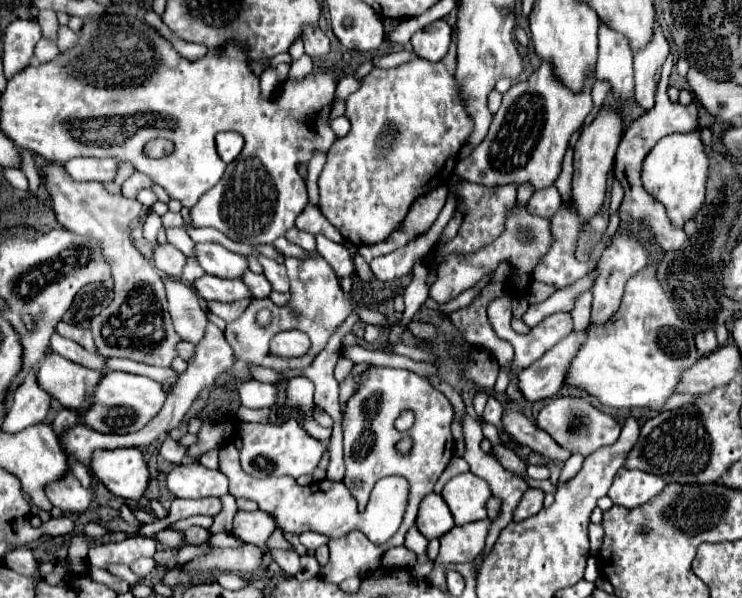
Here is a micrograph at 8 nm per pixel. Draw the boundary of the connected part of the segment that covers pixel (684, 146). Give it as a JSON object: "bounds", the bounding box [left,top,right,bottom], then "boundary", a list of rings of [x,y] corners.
{"bounds":[643,128,709,228],"boundary":[[[699,128],[687,134],[671,134],[661,138],[647,156],[647,162],[643,162],[643,184],[655,198],[659,198],[659,202],[667,206],[667,216],[677,228],[683,228],[689,218],[695,218],[701,204],[705,202],[707,168],[709,158],[705,154]]]}

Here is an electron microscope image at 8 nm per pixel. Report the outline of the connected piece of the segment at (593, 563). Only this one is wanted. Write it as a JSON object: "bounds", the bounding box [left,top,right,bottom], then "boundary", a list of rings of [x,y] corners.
{"bounds":[583,556,601,582],"boundary":[[[589,556],[583,578],[589,582],[596,582],[601,575],[597,568],[597,558]]]}

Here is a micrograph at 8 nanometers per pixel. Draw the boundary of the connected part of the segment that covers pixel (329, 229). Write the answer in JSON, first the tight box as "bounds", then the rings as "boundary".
{"bounds":[295,206,345,244],"boundary":[[[307,206],[295,220],[295,226],[299,230],[305,230],[309,234],[317,234],[317,232],[323,232],[329,240],[337,242],[337,244],[343,244],[345,240],[341,238],[341,234],[327,222],[327,218],[321,214],[321,210],[317,206]]]}

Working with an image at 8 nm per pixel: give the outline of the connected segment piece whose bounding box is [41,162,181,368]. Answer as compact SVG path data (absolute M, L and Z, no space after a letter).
M47 162L41 168L41 178L53 200L53 212L59 224L77 234L97 236L105 258L111 262L115 280L113 302L91 320L97 352L101 356L129 358L151 366L171 366L173 358L177 356L177 344L181 338L171 324L163 280L159 272L135 248L129 234L129 224L139 216L141 204L137 200L125 198L123 194L109 194L99 182L77 182L61 164Z

